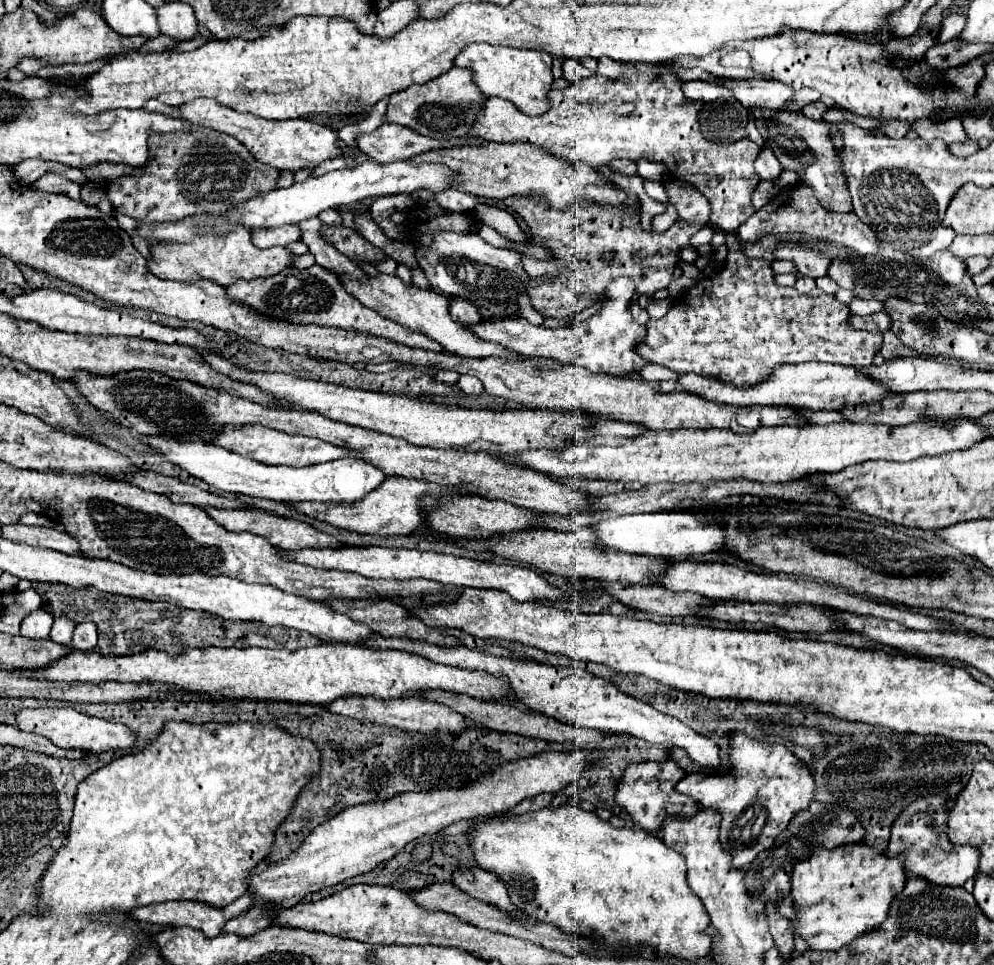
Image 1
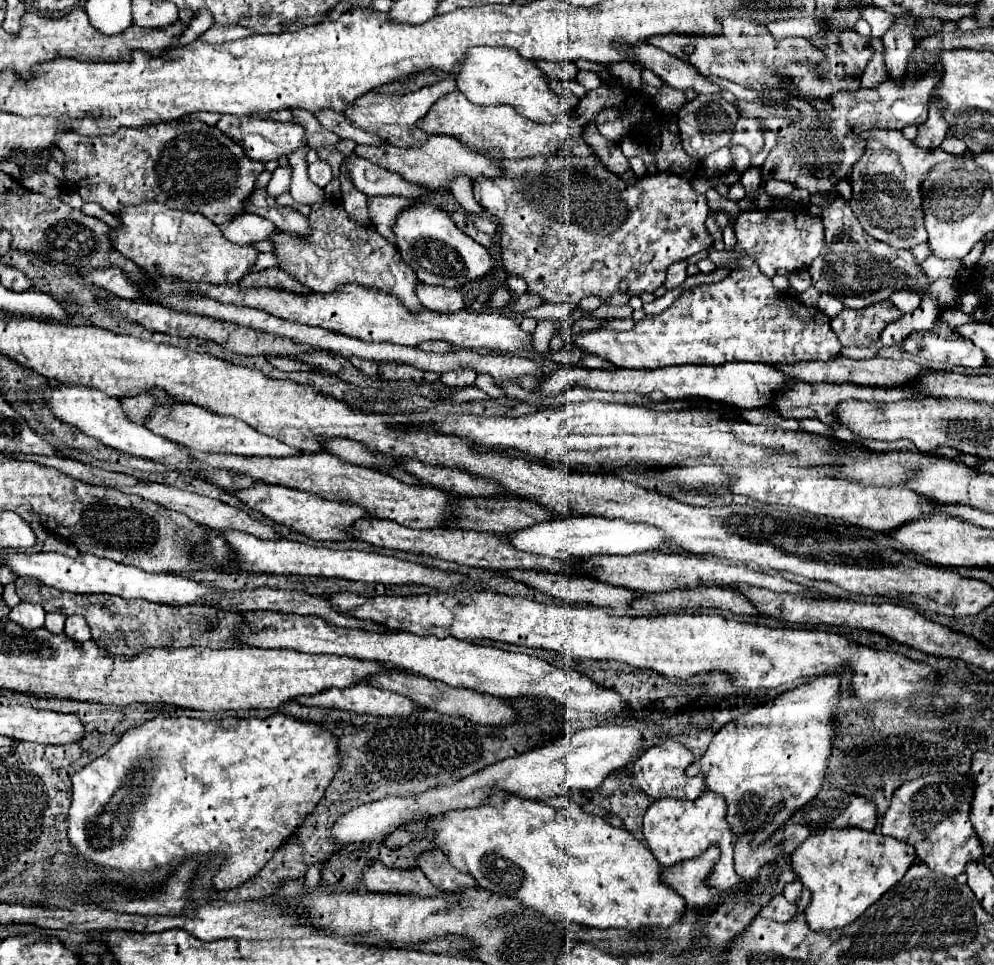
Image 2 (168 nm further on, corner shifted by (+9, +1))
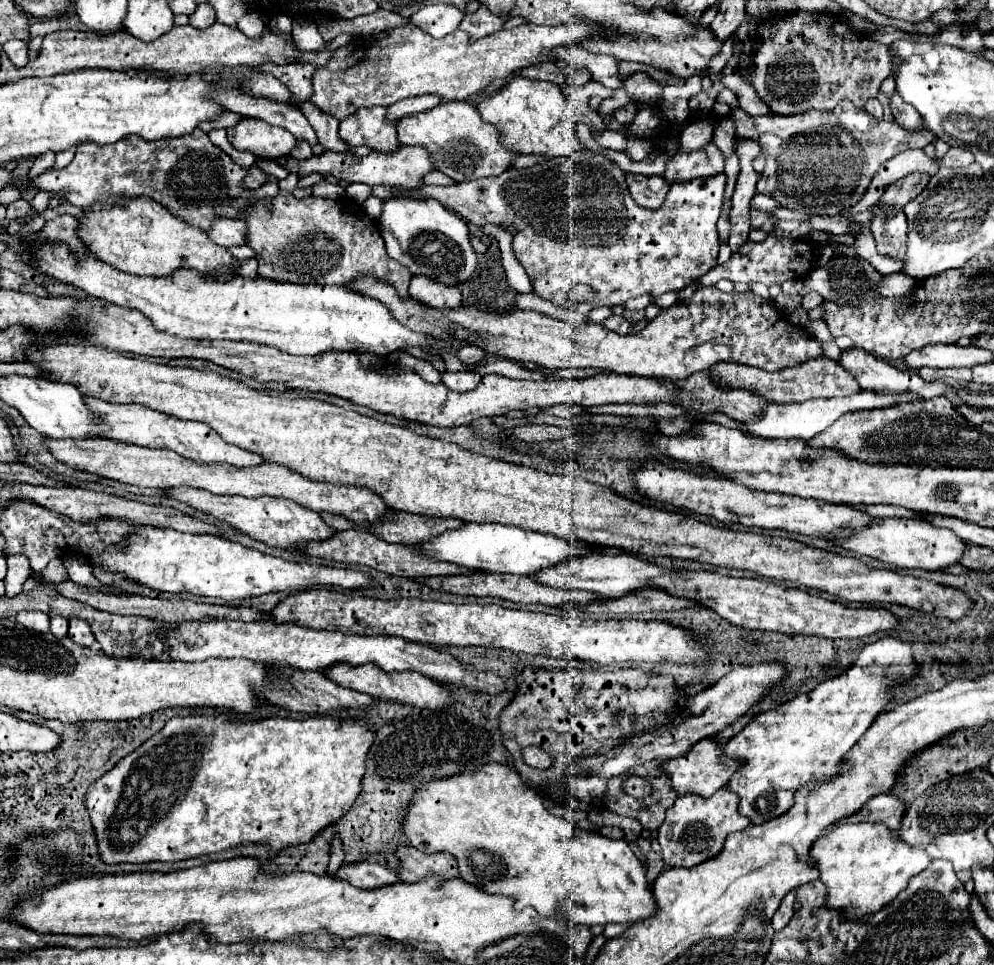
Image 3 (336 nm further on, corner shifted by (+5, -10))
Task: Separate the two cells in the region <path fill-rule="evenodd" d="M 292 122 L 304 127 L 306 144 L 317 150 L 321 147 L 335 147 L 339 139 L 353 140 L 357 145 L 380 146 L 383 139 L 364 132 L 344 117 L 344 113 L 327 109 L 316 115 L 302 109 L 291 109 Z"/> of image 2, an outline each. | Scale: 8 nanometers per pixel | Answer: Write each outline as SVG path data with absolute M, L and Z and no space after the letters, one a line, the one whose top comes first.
M291 109L292 122L304 127L306 144L317 150L321 147L335 147L339 139L336 134L326 130L312 112L302 109Z
M327 109L316 113L315 117L326 130L336 134L338 139L353 140L357 145L380 146L383 144L383 139L378 138L375 134L370 134L370 132L364 132L350 123L344 117L344 113L336 113L334 110Z

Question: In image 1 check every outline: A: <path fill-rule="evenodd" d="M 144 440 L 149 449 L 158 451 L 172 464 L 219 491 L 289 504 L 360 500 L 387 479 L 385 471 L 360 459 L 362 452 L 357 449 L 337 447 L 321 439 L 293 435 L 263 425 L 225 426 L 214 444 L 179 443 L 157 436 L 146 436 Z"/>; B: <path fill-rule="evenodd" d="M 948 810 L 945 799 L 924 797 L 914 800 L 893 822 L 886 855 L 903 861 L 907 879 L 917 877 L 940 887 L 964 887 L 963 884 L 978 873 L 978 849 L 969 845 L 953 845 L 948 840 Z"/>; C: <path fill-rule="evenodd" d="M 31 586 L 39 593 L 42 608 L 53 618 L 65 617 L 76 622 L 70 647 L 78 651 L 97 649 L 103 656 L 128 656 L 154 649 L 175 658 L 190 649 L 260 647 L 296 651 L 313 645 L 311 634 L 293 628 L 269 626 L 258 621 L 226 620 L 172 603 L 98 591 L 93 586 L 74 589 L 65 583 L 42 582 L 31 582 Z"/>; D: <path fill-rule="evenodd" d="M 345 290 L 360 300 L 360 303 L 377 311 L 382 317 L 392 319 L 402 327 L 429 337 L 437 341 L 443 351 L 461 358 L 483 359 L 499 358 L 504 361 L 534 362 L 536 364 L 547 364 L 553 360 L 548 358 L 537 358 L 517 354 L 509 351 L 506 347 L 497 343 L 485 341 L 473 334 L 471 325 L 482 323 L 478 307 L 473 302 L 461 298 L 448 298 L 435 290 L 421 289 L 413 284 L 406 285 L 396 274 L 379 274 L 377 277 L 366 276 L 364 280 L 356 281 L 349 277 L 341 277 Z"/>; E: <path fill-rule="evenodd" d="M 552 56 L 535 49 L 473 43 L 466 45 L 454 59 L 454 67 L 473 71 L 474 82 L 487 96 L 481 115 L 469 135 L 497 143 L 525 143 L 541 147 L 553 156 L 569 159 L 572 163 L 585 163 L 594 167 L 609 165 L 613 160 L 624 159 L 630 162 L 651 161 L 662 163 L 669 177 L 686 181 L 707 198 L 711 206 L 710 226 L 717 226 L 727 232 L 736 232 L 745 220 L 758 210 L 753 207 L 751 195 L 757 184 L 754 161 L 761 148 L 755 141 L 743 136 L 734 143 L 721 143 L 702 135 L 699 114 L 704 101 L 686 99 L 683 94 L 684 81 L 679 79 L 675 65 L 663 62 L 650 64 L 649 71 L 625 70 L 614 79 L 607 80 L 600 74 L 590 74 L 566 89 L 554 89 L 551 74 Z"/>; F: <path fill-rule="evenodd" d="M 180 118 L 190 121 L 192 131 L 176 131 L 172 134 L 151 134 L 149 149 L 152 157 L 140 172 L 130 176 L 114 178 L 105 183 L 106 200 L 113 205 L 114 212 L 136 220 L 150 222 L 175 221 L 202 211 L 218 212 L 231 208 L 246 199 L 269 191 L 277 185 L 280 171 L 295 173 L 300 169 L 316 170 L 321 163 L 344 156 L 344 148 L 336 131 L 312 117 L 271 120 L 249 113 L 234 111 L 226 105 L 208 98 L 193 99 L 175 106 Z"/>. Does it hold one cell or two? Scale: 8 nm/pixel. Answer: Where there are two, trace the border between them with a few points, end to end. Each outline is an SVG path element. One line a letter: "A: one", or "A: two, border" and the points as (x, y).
A: two, border (214, 444), (258, 462), (274, 465), (304, 466), (344, 456), (359, 458)
B: one
C: two, border (76, 622), (91, 621), (94, 624), (97, 629), (97, 648)
D: two, border (450, 298), (448, 313), (454, 320), (469, 328)
E: two, border (551, 87), (546, 93), (549, 107), (537, 115), (527, 114), (506, 98), (487, 98)
F: two, border (193, 125), (209, 126), (231, 134), (256, 158), (279, 171)

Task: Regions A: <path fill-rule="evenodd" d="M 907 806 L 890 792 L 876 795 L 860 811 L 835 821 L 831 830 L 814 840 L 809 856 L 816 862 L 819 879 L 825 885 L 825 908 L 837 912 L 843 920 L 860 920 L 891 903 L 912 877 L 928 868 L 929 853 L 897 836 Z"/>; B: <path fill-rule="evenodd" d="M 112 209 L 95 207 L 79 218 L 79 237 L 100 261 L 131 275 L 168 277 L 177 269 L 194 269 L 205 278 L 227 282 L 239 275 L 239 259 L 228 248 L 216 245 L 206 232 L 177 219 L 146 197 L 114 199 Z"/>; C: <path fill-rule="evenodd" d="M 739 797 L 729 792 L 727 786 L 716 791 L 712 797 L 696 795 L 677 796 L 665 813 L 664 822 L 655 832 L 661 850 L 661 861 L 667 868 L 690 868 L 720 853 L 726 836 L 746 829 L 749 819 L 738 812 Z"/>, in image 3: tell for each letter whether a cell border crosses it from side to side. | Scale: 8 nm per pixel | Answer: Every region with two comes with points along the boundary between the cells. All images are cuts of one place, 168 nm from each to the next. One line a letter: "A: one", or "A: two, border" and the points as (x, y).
A: two, border (833, 828), (839, 824), (872, 821), (882, 823), (896, 834)
B: one
C: one

